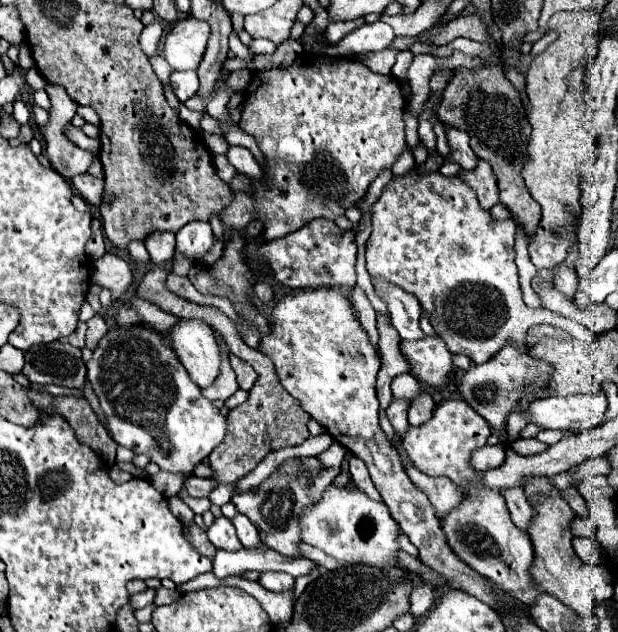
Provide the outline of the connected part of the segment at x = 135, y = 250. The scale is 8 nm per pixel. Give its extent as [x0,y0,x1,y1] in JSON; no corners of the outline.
[128,240,148,262]

